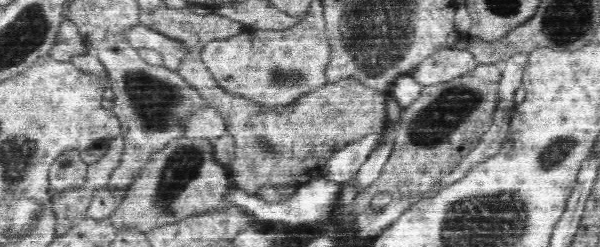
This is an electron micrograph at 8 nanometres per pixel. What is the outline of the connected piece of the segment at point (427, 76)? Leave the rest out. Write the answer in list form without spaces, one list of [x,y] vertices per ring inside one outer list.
[[[440,48],[423,63],[420,63],[420,66],[411,74],[418,83],[428,87],[447,83],[478,65],[476,56],[467,49]]]

